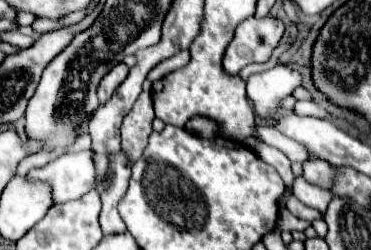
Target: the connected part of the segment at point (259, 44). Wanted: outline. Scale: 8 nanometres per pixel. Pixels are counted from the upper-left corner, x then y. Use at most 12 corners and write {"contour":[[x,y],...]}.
{"contour":[[275,17],[241,21],[223,55],[225,73],[269,61],[283,37]]}

